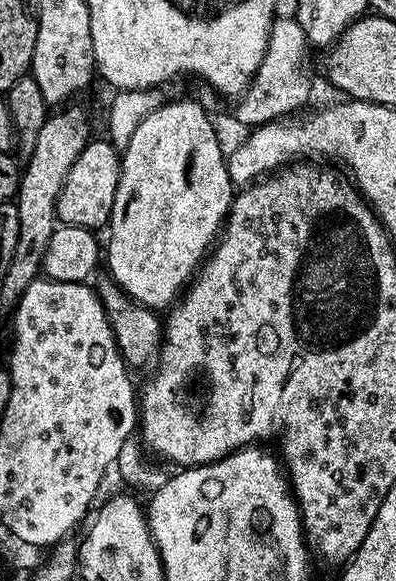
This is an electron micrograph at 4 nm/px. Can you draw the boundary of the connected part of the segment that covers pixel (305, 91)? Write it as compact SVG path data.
M274 19L264 60L249 88L238 99L236 120L246 128L260 127L288 117L285 115L305 105L311 96L311 76L305 66L310 50L311 45L296 19Z

